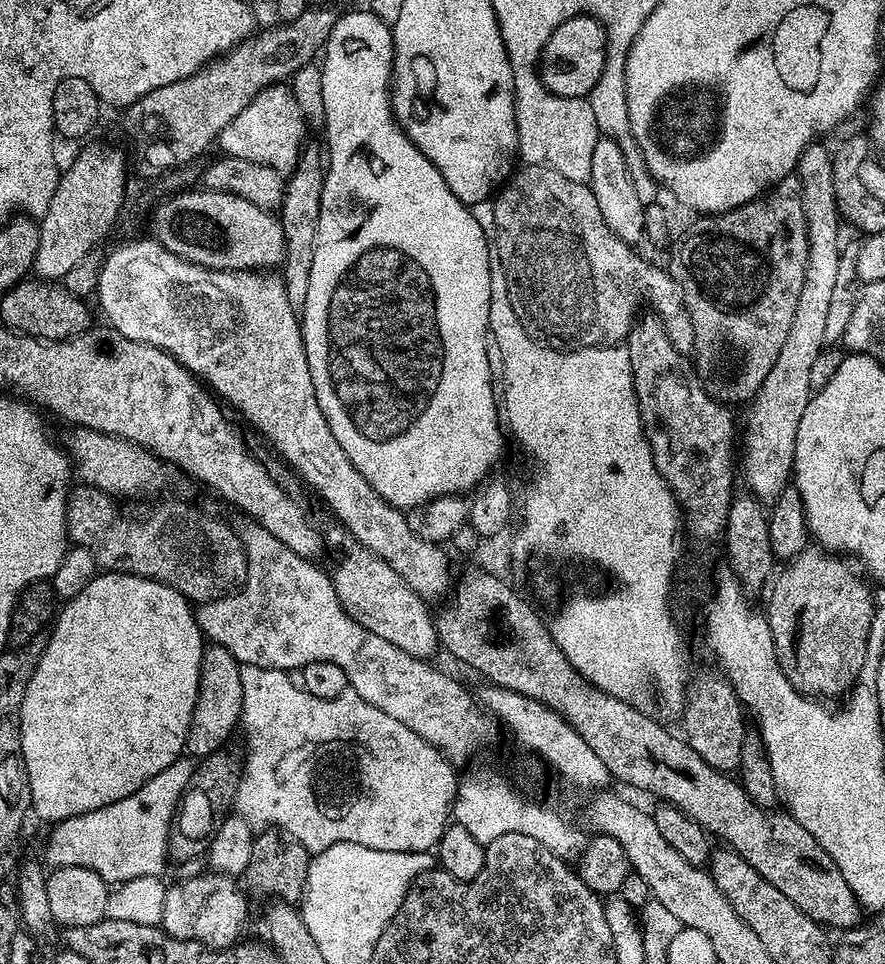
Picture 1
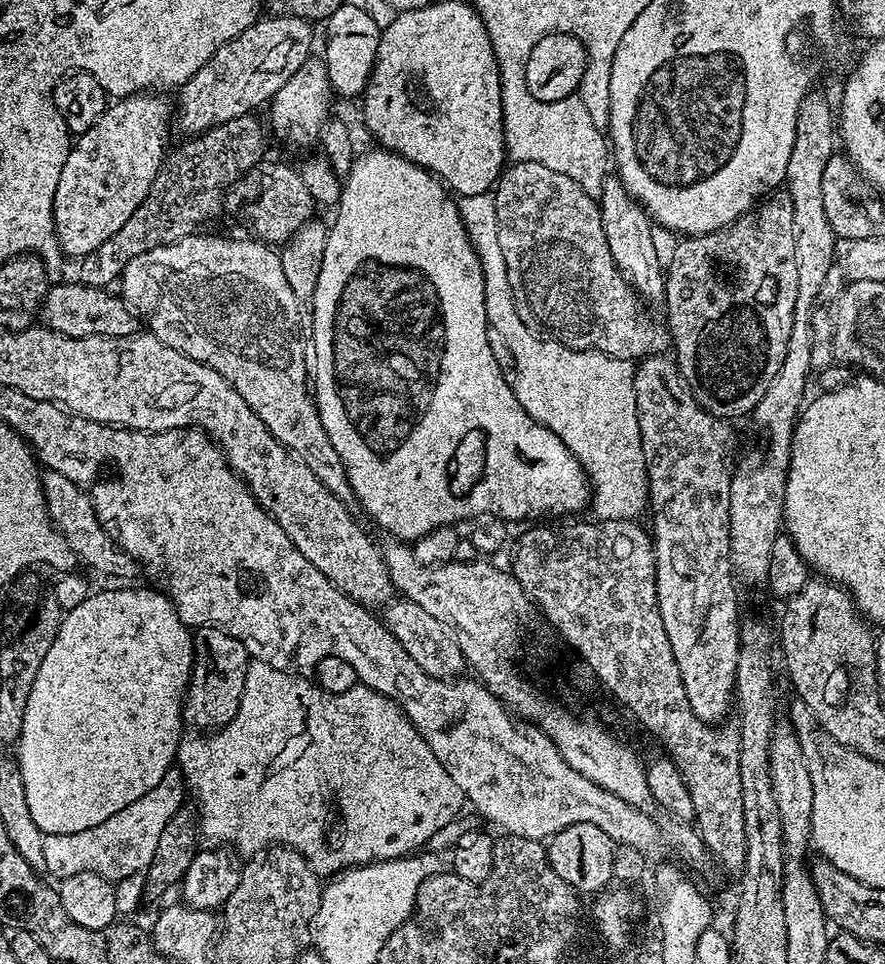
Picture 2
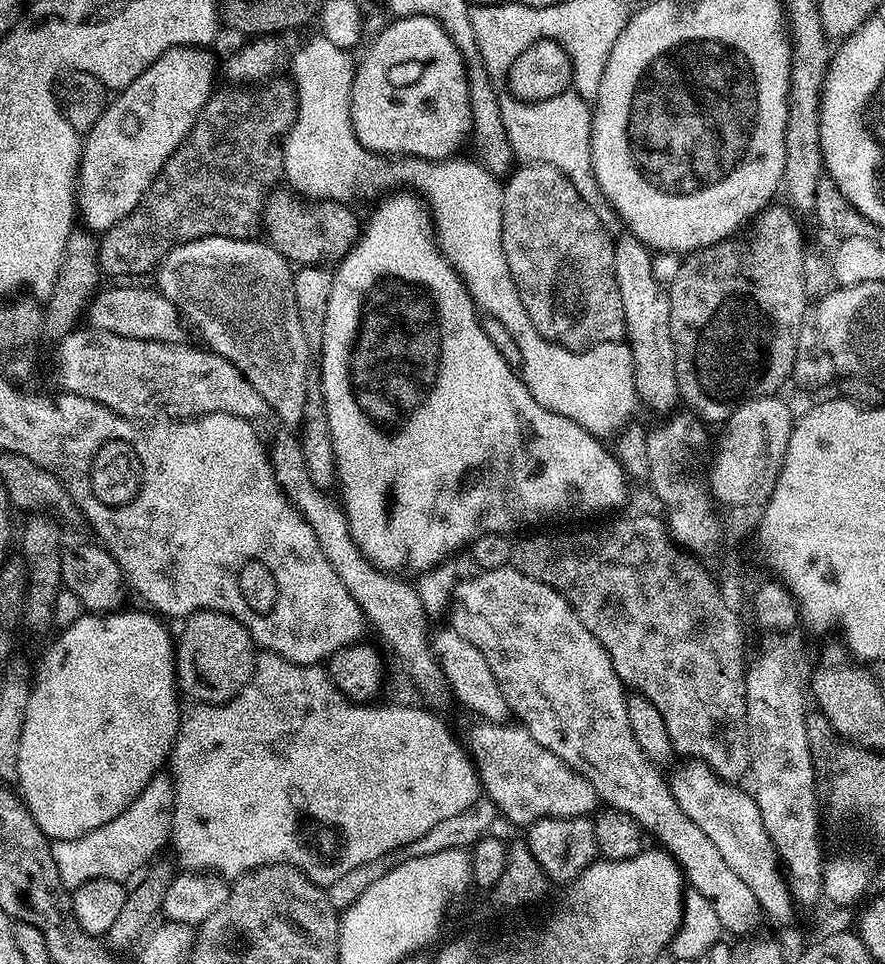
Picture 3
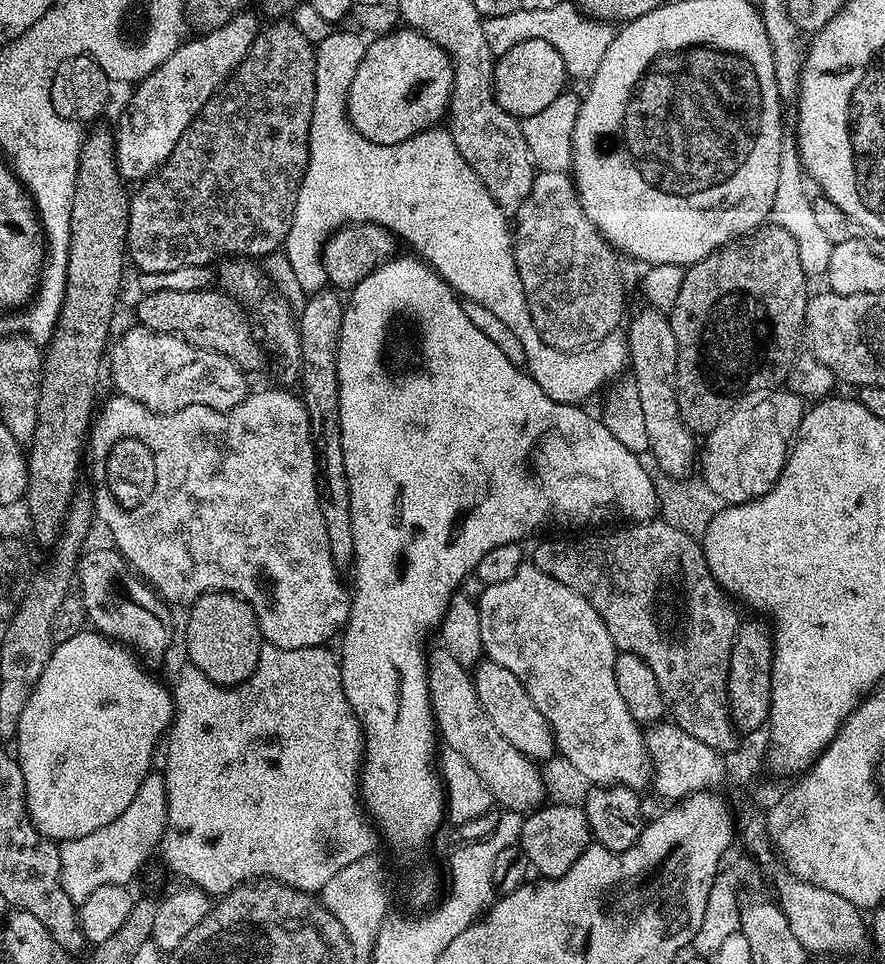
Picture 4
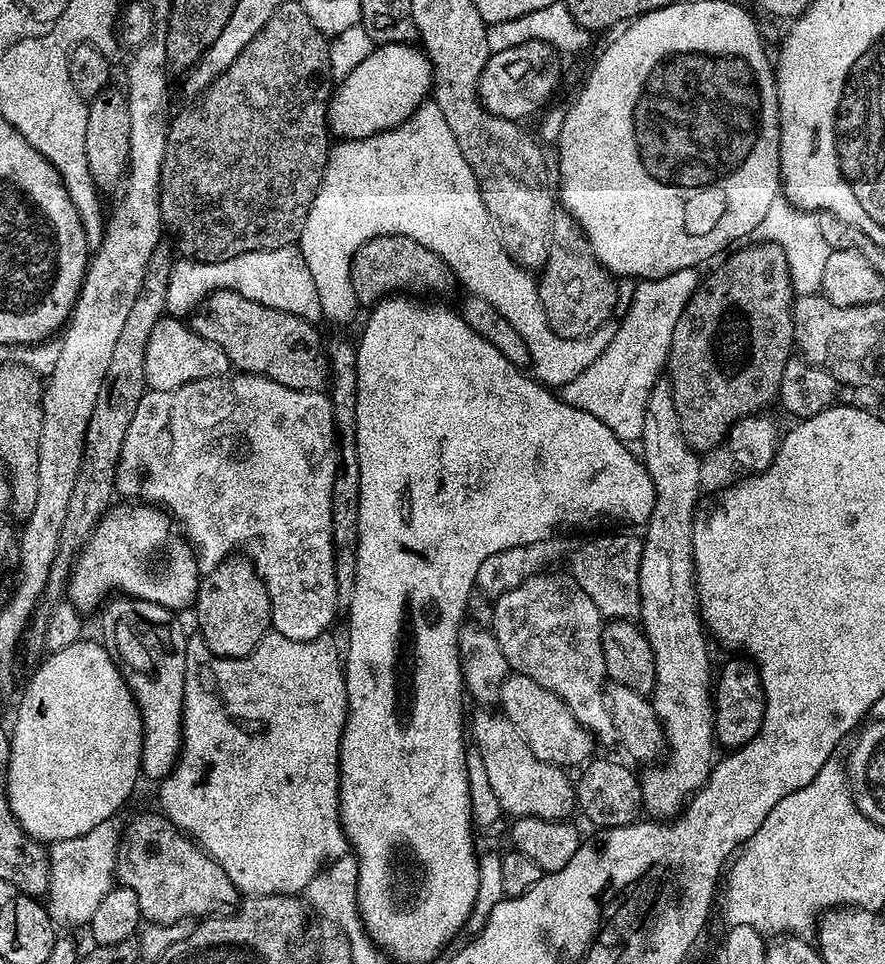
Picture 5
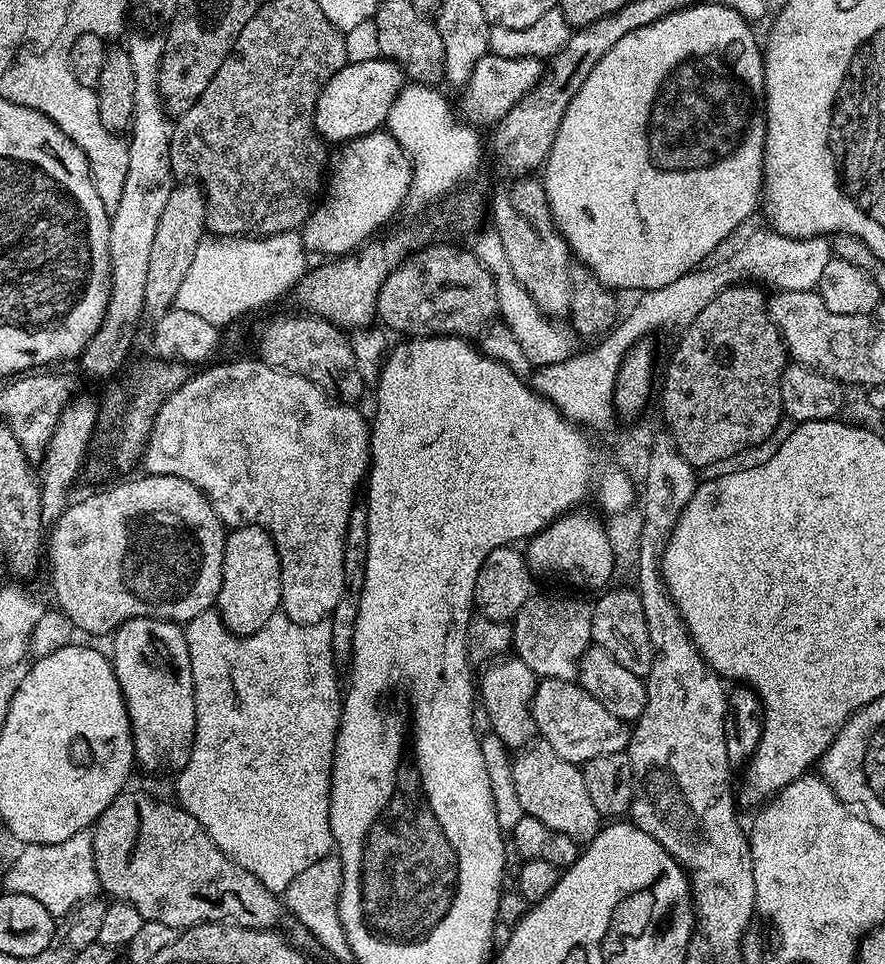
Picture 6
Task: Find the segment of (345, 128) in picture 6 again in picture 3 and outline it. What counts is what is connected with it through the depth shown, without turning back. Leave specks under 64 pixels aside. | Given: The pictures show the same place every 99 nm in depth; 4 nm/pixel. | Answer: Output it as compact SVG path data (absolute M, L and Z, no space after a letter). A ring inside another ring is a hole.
M401 16L391 21L372 40L372 45L364 52L364 57L359 57L356 65L356 73L353 78L352 93L350 94L350 118L352 129L358 138L358 142L369 152L379 154L384 158L403 158L405 156L417 156L423 160L447 160L455 157L456 152L465 143L469 143L472 134L472 111L470 110L470 94L468 93L468 69L464 66L464 59L454 46L450 34L442 30L442 26L434 18L429 16Z

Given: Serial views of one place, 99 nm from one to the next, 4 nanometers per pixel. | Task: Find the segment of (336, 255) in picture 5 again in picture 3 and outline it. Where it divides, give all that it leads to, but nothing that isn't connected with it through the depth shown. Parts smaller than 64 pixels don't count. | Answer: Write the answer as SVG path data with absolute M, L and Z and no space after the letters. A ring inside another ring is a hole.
M323 34L306 41L293 56L291 53L290 80L296 90L296 119L283 142L283 179L292 183L291 191L312 202L352 202L355 196L372 196L397 186L415 190L426 202L440 253L448 257L477 309L502 322L517 342L522 354L518 371L530 394L534 394L534 402L578 422L591 436L615 437L638 409L631 348L615 340L585 352L571 352L534 330L502 250L501 181L472 158L423 160L405 156L387 160L362 147L352 129L350 104L344 104L344 92L340 92L340 76L354 78L356 73L348 72L348 68L356 69L355 59L348 64L353 58L349 49L334 46Z

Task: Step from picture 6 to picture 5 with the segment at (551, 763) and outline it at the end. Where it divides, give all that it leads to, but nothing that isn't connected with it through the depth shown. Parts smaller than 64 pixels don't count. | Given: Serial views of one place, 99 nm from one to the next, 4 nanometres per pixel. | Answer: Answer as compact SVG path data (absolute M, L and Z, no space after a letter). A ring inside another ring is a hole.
M476 710L480 712L471 713L470 716L470 740L476 743L476 748L480 751L479 767L484 769L486 778L490 782L490 790L494 790L494 798L498 798L501 813L509 817L517 816L537 816L543 820L562 820L571 817L571 812L577 811L576 789L573 781L568 781L569 774L563 767L556 767L540 761L531 752L530 746L520 736L507 717L503 714L495 716L492 710Z

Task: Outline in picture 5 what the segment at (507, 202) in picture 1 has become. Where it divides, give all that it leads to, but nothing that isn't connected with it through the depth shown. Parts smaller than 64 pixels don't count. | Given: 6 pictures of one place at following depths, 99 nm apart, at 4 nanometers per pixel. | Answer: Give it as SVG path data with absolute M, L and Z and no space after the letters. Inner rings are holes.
M563 210L553 211L552 214L552 238L548 242L548 257L543 268L538 272L540 285L540 304L548 319L548 325L567 340L577 340L583 336L594 334L598 326L609 323L613 319L612 311L616 308L616 283L617 277L607 268L600 265L600 259L592 253L588 239L583 230L576 225L576 220L571 214Z

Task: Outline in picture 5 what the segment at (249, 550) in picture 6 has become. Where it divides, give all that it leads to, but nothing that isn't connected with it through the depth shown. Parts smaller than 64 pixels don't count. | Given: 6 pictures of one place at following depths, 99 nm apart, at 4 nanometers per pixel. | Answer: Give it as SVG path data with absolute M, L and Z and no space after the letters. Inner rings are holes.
M240 558L226 559L211 569L201 579L194 601L194 613L200 623L199 635L203 636L206 646L215 656L231 660L251 654L272 628L272 607L262 578L251 560L236 559Z

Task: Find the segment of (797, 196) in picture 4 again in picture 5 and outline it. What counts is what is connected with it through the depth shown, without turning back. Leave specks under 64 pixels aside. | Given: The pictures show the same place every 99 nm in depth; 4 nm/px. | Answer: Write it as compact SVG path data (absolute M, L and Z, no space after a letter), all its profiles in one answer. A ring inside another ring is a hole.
M781 195L774 198L774 203L768 207L762 222L758 222L754 236L757 241L765 244L782 246L782 254L786 254L786 266L790 270L792 290L796 296L814 296L820 292L826 258L830 258L832 248L826 246L815 214L795 208Z

